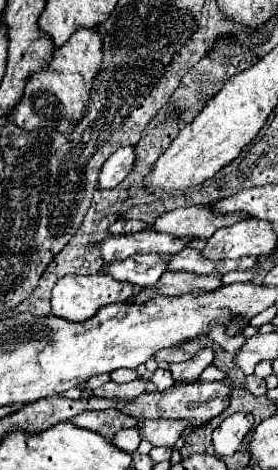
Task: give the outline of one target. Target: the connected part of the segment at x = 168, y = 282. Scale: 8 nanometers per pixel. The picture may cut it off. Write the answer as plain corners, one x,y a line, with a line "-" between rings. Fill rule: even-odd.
173,271
173,273
165,273
155,289
143,289
135,301
137,303
145,303
147,299
151,299
155,293
163,293
163,295
185,295
191,291
213,291
221,287
221,275
197,275
197,273
185,273
185,271

